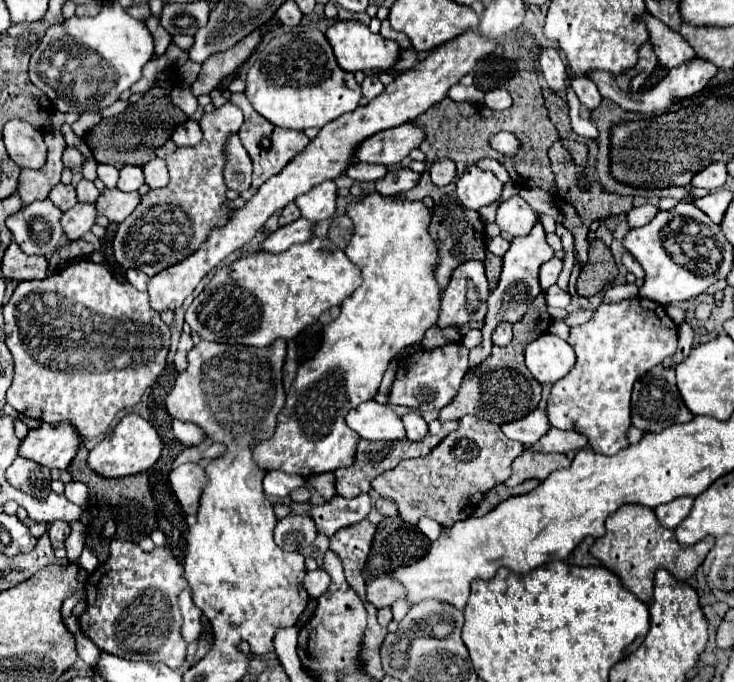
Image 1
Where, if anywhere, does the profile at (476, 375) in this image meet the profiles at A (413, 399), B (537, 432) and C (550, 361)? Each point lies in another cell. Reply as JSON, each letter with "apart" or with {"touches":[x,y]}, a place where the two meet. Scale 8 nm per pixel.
{"A":{"touches":[458,389]},"B":{"touches":[520,419]},"C":{"touches":[525,362]}}

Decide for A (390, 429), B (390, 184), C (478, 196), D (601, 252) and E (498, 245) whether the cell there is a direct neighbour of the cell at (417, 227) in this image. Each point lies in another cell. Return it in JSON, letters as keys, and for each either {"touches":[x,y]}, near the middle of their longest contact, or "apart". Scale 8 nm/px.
{"A":{"touches":[346,414]},"B":{"touches":[385,194]},"C":"apart","D":"apart","E":"apart"}

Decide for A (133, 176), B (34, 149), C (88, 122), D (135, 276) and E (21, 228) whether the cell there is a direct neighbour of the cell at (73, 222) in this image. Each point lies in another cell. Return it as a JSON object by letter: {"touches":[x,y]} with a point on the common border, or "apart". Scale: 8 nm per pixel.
{"A":"apart","B":"apart","C":"apart","D":"apart","E":{"touches":[60,224]}}

